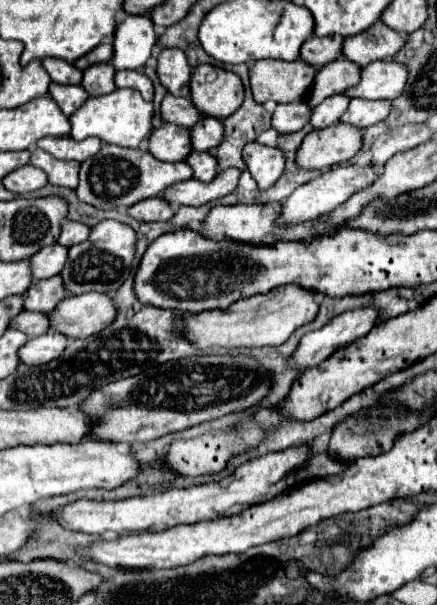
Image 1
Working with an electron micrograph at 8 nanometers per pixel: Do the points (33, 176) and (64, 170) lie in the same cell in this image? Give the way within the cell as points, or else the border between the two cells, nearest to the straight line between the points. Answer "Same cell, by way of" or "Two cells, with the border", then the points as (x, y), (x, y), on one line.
Two cells, with the border (30, 164), (35, 167), (40, 167), (41, 169), (43, 169), (43, 171), (47, 172), (48, 184)

